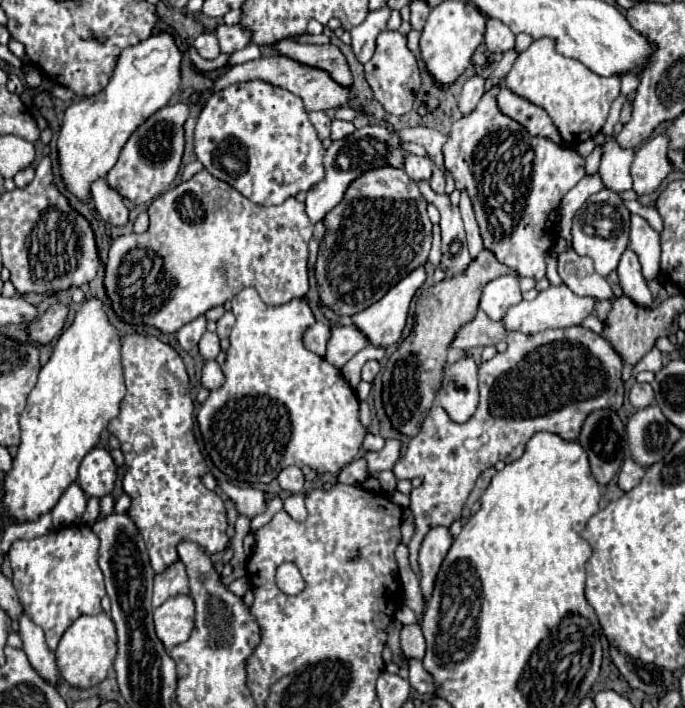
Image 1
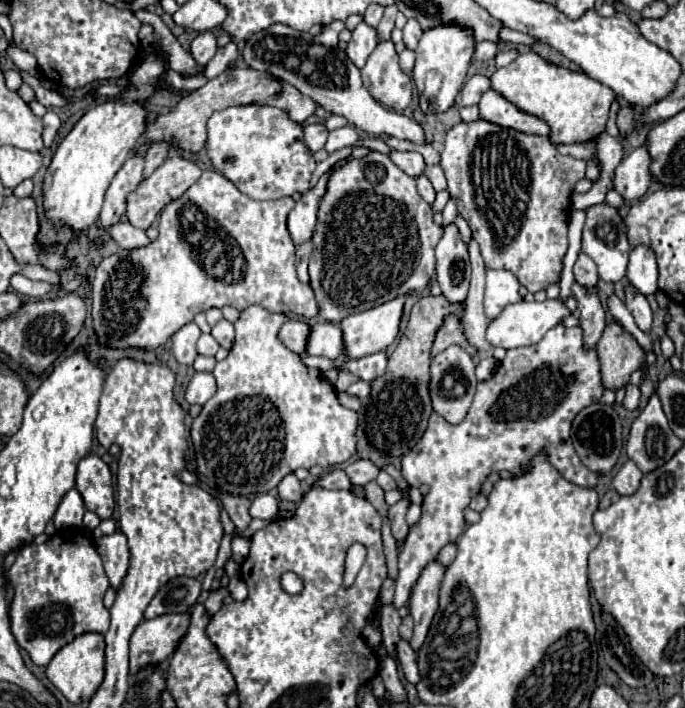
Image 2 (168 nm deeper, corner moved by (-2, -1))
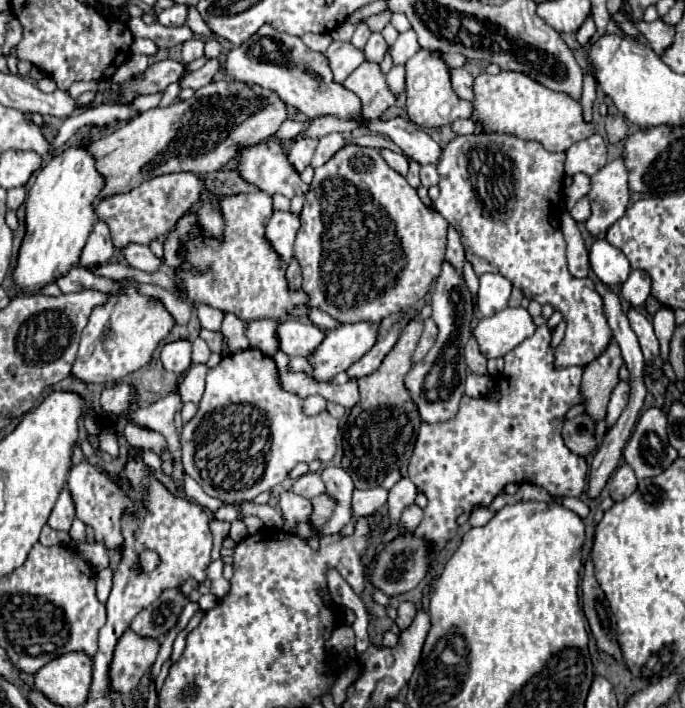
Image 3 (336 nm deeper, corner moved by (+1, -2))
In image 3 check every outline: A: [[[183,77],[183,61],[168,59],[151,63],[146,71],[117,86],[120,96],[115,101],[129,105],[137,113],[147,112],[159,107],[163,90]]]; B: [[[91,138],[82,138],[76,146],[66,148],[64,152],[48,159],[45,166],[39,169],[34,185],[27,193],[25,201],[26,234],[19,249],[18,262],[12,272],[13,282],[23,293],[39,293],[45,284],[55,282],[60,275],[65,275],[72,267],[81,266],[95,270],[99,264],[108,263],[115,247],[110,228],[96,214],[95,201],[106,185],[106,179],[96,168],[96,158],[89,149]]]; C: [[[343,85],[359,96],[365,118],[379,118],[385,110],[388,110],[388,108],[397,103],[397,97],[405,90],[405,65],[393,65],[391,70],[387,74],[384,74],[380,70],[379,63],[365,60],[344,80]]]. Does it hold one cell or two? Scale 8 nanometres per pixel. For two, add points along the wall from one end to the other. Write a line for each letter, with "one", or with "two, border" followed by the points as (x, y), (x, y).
A: two, border (162, 93), (158, 91), (138, 95), (128, 104)
B: two, border (97, 218), (80, 251), (78, 265)
C: two, border (386, 74), (387, 85), (396, 97)

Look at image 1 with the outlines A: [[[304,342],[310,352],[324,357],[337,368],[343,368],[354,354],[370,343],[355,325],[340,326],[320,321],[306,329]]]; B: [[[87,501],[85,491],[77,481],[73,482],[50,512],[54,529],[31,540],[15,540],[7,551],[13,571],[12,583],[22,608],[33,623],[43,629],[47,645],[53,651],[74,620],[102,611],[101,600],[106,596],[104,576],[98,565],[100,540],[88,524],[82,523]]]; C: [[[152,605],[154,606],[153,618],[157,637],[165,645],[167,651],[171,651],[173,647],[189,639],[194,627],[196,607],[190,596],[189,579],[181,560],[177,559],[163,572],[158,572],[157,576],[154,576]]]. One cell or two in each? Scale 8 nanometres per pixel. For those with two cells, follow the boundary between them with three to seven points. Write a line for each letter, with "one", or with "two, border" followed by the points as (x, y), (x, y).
A: two, border (332, 325), (328, 341), (324, 356)
B: two, border (81, 524), (58, 526), (54, 529)
C: two, border (189, 593), (173, 594), (154, 608)

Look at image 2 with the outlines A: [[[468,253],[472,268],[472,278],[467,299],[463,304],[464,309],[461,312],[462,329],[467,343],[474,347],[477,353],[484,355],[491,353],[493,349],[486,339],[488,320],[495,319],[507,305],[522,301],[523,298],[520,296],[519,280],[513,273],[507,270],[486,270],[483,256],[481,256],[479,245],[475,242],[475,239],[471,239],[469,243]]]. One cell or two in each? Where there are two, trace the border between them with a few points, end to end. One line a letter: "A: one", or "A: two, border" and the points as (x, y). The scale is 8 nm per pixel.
A: two, border (486, 270), (483, 290), (483, 312), (488, 319)

